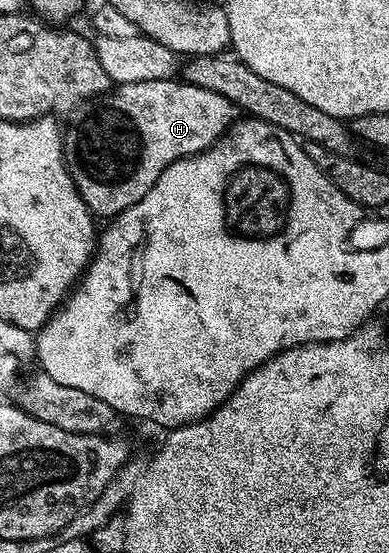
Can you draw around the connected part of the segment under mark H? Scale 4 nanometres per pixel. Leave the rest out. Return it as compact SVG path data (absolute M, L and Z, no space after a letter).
M184 79L119 85L110 88L108 93L103 93L99 97L92 97L90 101L85 101L82 105L78 105L76 109L72 110L71 116L68 118L68 120L70 119L69 126L66 124L63 129L65 165L69 168L69 174L79 191L79 195L83 199L83 203L88 207L94 218L101 219L101 217L105 217L104 219L112 219L118 213L127 211L127 207L139 203L139 199L143 199L143 195L147 195L147 191L151 191L151 187L159 179L159 175L163 175L163 171L167 171L167 167L171 167L171 163L175 163L180 157L194 157L197 153L201 153L203 150L212 147L235 124L238 117L239 110L236 105L231 103L231 99L227 99L223 95L215 95L203 87L190 85Z

